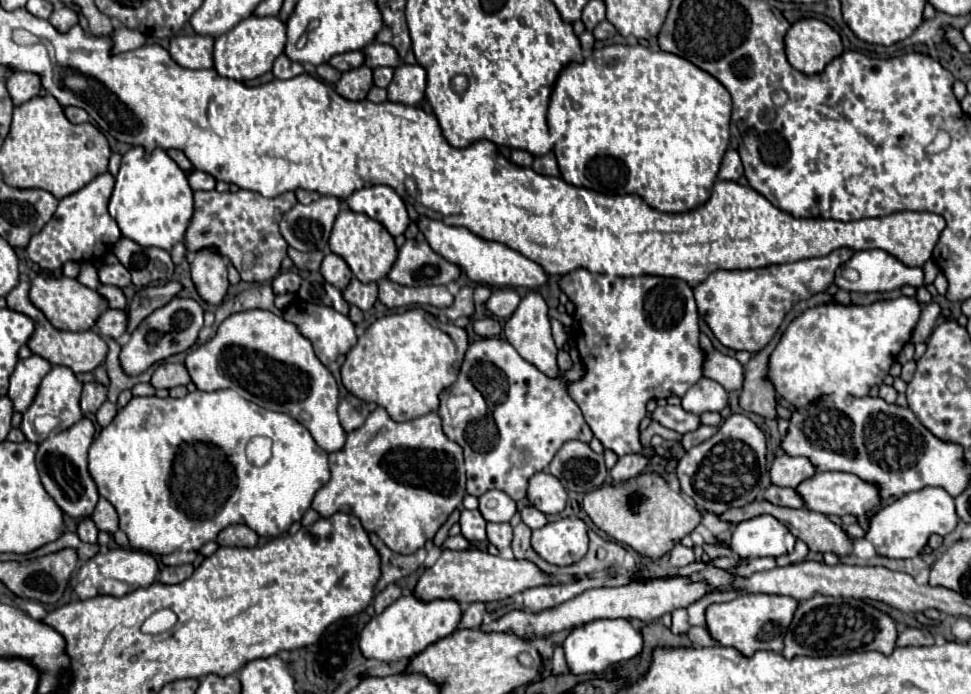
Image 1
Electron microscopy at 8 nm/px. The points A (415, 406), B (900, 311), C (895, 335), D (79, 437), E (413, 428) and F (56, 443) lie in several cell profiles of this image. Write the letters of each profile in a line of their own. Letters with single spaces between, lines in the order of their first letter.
A
B C
D F
E

